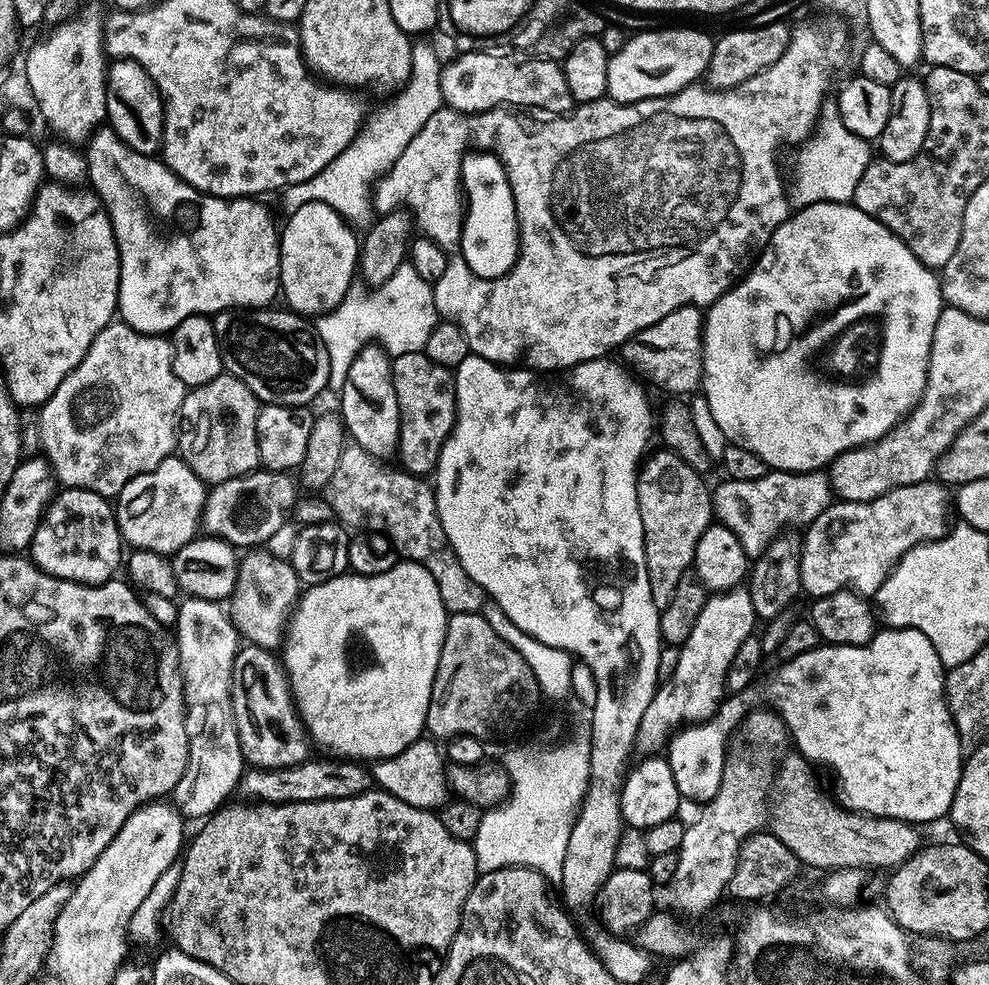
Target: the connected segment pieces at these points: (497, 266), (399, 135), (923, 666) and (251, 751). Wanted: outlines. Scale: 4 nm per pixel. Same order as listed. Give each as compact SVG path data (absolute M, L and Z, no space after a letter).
M486 150L465 153L460 170L465 194L465 216L460 249L464 261L476 277L493 280L512 268L519 252L519 224L513 190L499 157Z
M420 38L413 43L412 73L403 88L385 99L388 101L361 123L356 136L346 150L334 158L334 162L314 174L314 178L283 189L285 209L291 210L317 200L326 202L326 206L330 206L353 226L367 225L373 219L377 181L392 169L402 150L410 146L410 138L414 138L414 134L426 126L426 118L430 118L430 114L437 112L444 104L440 90L442 60L436 57L435 50L424 40L427 39Z
M885 627L877 631L869 644L858 646L842 646L841 644L824 644L810 650L806 654L798 654L792 660L785 660L779 665L781 668L768 680L768 700L776 715L784 719L784 727L790 733L791 743L796 743L795 751L809 762L817 765L825 764L836 771L840 779L840 788L848 795L847 807L855 812L865 812L867 816L885 816L895 820L907 820L913 826L928 824L939 816L947 817L952 811L952 799L960 781L962 767L962 752L960 756L960 743L962 737L952 715L948 709L948 698L944 695L944 677L946 669L938 658L930 638L922 634L922 630L913 628Z
M245 643L234 658L232 671L232 705L234 706L234 722L238 726L238 742L242 746L245 761L254 768L289 768L302 764L309 759L310 737L304 731L300 713L292 702L288 677L279 659L276 660L271 651L260 648L256 644Z

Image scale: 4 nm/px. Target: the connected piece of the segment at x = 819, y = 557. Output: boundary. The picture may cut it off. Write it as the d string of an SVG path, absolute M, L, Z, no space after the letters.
M929 478L918 482L917 484L911 484L910 486L898 486L894 490L890 490L886 494L882 494L878 498L873 500L867 500L866 502L850 502L849 500L843 502L832 502L828 508L822 510L820 514L812 523L807 525L806 531L803 533L802 543L800 546L800 586L805 593L809 592L809 597L819 598L822 596L829 596L835 592L842 592L845 590L851 590L853 592L859 592L861 596L865 598L875 597L876 591L882 586L882 582L886 582L886 578L892 573L896 563L902 559L904 555L909 552L914 546L924 544L927 540L941 540L945 532L949 531L950 523L948 524L948 508L950 512L950 492L945 485L937 482L935 479Z

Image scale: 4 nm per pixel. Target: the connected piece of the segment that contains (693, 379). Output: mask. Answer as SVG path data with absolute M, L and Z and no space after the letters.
M695 304L682 306L621 344L619 359L649 385L657 384L662 391L672 392L668 394L680 398L695 393L704 378L704 317L705 313Z

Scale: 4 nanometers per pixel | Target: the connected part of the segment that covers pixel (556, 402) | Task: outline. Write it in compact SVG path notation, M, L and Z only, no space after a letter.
M468 355L454 369L456 425L452 427L452 433L448 435L448 440L442 446L434 469L436 513L442 522L442 530L448 539L448 546L454 550L458 567L466 570L466 574L470 574L470 578L474 578L474 582L482 586L485 597L491 603L493 600L504 611L505 618L518 631L533 636L532 640L537 644L569 652L579 663L590 666L598 682L598 698L590 706L592 741L589 742L588 789L585 791L580 811L570 832L562 863L562 876L558 883L563 907L572 914L584 912L591 904L593 907L597 903L606 878L610 878L610 874L616 868L615 852L622 831L620 786L626 772L624 763L627 762L628 755L633 755L642 714L646 714L646 706L650 706L658 687L658 662L662 647L660 609L654 606L654 598L650 594L650 578L646 574L642 514L638 510L638 490L636 489L636 474L640 471L642 457L645 455L644 447L647 446L648 439L654 436L654 408L652 412L651 406L648 405L648 396L644 393L645 385L623 363L613 360L612 358L601 358L582 362L555 378L549 378L535 370L519 366L501 366L481 356Z

